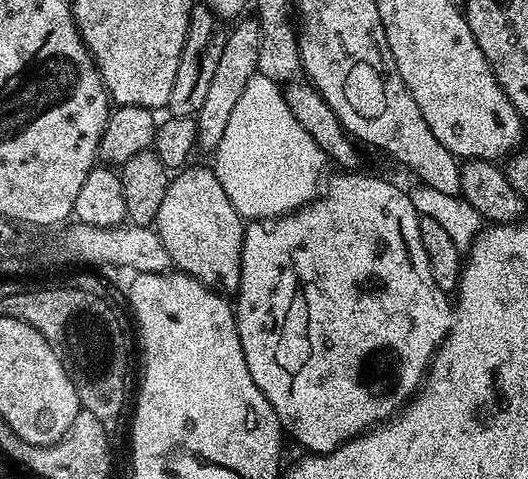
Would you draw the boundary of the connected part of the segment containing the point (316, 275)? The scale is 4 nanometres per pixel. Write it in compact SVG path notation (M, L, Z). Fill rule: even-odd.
M342 172L329 180L330 177L325 181L324 191L318 199L302 205L297 212L279 216L271 224L250 222L245 225L240 282L236 293L238 337L244 350L244 362L248 362L248 374L252 374L252 382L260 386L272 410L276 410L283 433L289 439L291 436L296 443L303 444L305 451L310 454L336 450L353 436L369 432L405 408L421 389L430 370L430 361L454 326L452 300L447 292L436 286L436 278L432 278L432 266L428 266L428 254L424 254L424 242L420 242L420 215L413 208L409 191L401 192L396 185L378 176L361 176L358 172Z

